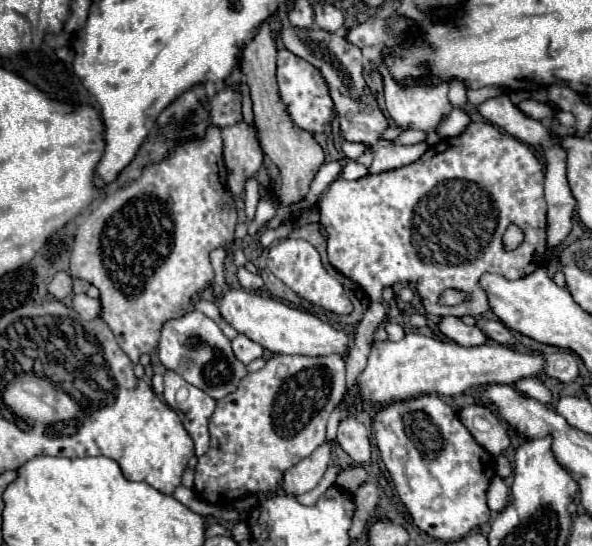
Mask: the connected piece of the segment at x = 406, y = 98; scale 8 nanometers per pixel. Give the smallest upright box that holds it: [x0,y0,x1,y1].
[384,74,452,146]

